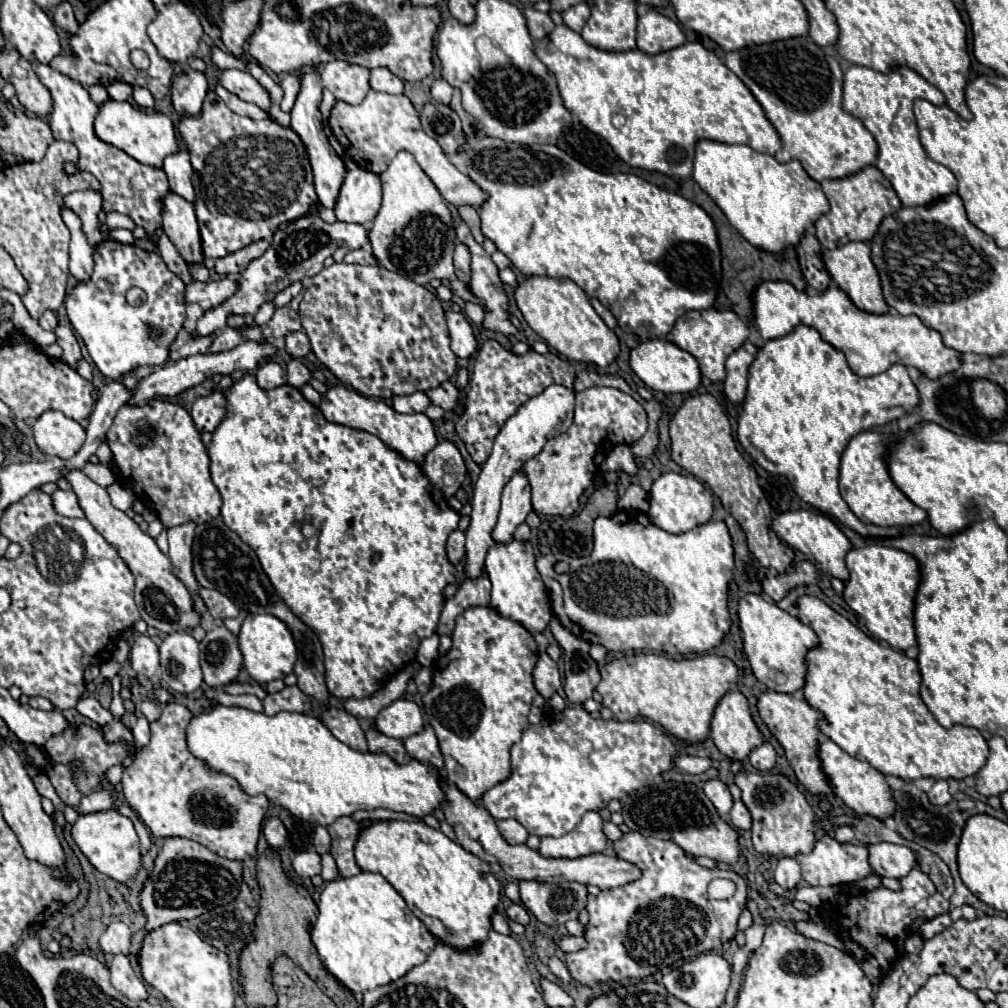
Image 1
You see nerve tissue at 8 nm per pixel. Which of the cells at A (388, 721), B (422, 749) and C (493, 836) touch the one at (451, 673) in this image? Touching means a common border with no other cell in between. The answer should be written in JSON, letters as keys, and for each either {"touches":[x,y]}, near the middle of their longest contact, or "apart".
{"A":{"touches":[422,713]},"B":{"touches":[438,744]},"C":{"touches":[459,789]}}

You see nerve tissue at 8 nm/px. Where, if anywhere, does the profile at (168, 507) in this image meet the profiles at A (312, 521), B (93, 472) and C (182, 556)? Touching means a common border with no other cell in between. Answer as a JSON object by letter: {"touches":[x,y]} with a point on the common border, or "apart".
{"A":{"touches":[213,481]},"B":{"touches":[113,472]},"C":{"touches":[183,523]}}

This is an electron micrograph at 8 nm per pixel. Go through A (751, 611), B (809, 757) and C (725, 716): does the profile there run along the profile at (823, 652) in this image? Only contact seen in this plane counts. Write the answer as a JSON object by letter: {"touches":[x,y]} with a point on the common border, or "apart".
{"A":{"touches":[808,649]},"B":{"touches":[813,709]},"C":"apart"}

